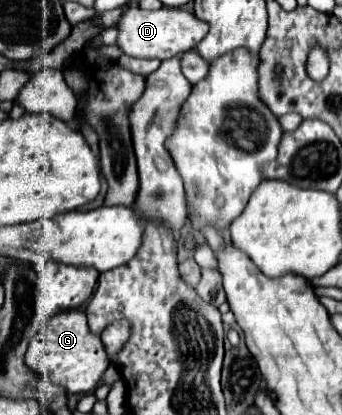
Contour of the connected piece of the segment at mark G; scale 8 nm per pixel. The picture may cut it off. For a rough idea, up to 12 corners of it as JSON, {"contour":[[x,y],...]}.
{"contour":[[85,309],[63,311],[25,363],[67,393],[93,391],[109,359]]}

